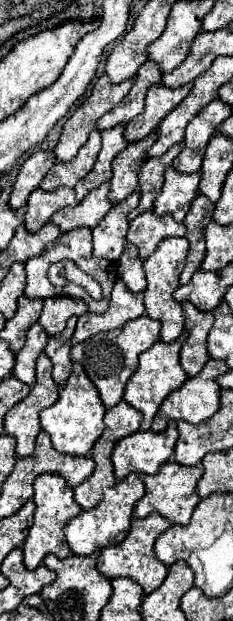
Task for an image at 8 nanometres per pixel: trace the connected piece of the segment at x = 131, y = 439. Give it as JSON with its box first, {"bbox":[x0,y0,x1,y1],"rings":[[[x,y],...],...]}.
{"bbox":[112,421,176,481],"rings":[[[168,421],[168,427],[162,433],[138,431],[120,439],[112,455],[116,479],[122,481],[130,473],[158,473],[160,465],[172,457],[176,441],[176,421]]]}

